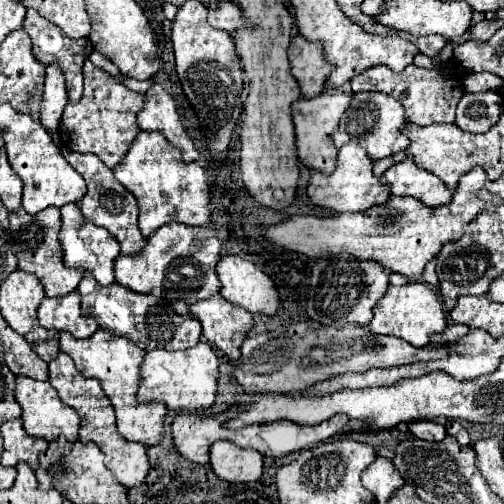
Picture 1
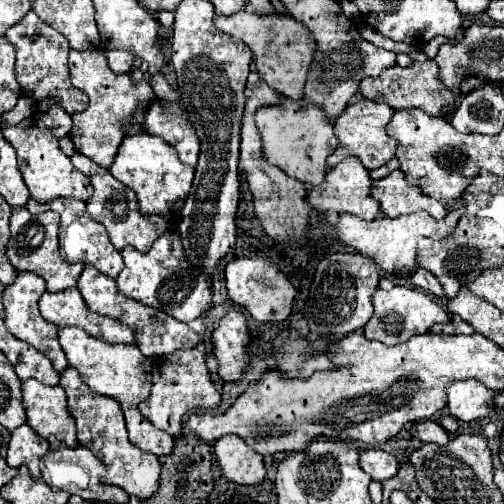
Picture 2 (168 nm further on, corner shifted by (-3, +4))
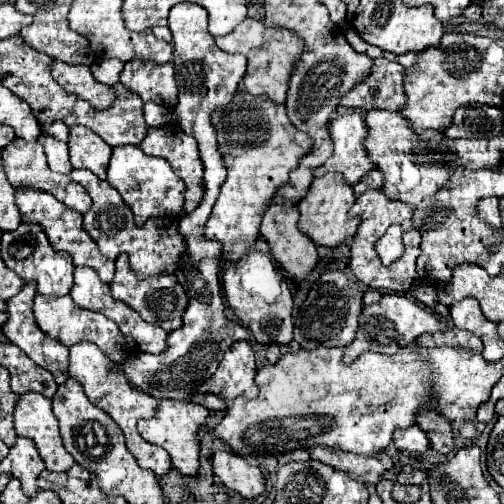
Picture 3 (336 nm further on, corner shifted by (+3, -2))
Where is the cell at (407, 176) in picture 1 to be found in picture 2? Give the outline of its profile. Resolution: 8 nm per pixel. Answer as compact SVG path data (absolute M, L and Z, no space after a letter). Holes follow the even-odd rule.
M401 169L391 171L379 181L373 181L371 195L381 203L381 213L387 217L399 217L415 211L427 211L435 219L443 219L447 215L445 203L427 197L419 185L411 185Z

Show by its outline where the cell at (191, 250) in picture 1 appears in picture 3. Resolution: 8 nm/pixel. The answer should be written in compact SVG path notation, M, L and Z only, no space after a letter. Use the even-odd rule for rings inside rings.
M119 255L119 259L115 261L117 263L117 271L115 271L115 277L111 281L111 295L113 299L117 301L123 301L127 303L131 309L135 309L143 321L151 323L151 325L159 325L163 327L167 333L179 329L183 325L183 311L187 309L187 295L183 291L183 287L177 283L175 275L153 275L149 279L137 279L137 275L131 271L129 267L129 259L127 255Z

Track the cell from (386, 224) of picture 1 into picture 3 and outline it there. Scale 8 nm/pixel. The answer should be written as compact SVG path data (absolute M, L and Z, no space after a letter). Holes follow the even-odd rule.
M393 225L387 229L387 233L377 241L375 245L383 265L391 265L403 255L403 241L401 241L401 227Z

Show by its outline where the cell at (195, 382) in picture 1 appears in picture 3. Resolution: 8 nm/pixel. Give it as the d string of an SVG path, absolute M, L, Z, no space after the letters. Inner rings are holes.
M159 401L157 415L153 419L141 419L137 423L139 433L145 441L163 447L173 463L173 469L181 471L183 475L197 475L199 471L199 437L197 431L205 423L209 411L203 405L197 403L185 403L185 401Z

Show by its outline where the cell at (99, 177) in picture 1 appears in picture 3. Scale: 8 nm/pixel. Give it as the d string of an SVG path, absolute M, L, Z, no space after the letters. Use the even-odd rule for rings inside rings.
M73 169L69 175L79 185L87 187L87 193L93 199L93 207L83 215L83 227L97 241L99 251L107 259L117 259L121 253L127 253L131 267L139 275L139 279L147 279L159 273L175 273L177 263L185 255L185 239L181 239L181 233L177 233L177 215L153 217L145 225L137 227L133 221L133 213L107 181L101 181L87 169Z

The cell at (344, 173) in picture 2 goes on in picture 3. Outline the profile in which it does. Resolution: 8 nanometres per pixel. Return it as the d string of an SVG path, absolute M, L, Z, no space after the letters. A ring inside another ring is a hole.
M323 175L323 177L315 177L311 187L309 187L309 193L297 203L297 209L301 213L299 217L299 229L315 243L315 245L321 245L321 247L337 247L341 245L347 237L353 237L357 227L359 227L359 221L357 217L351 219L349 217L349 209L353 207L355 203L355 195L353 195L353 189L351 185L347 185L341 175Z

